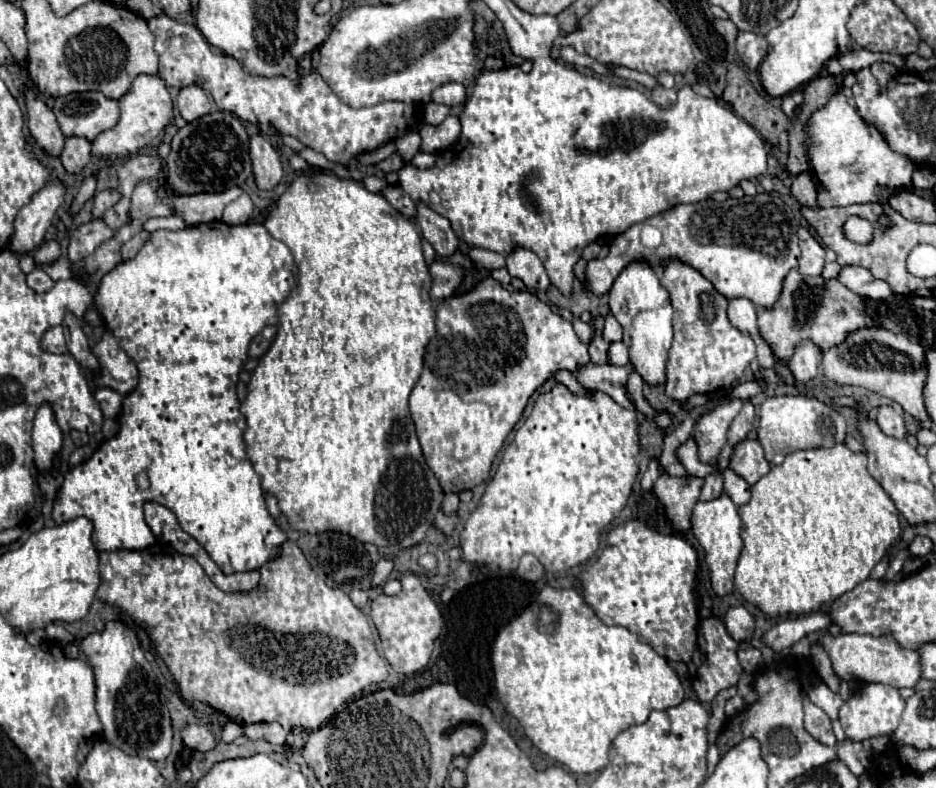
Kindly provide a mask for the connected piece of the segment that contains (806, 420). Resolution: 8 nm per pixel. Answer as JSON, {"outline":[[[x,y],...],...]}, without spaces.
{"outline":[[[803,395],[769,397],[759,409],[759,443],[771,465],[779,465],[785,455],[799,449],[833,447],[845,441],[845,419],[829,405]]]}

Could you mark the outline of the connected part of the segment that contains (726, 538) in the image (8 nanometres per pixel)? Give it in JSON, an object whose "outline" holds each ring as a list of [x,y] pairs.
{"outline":[[[725,493],[719,499],[713,499],[709,503],[699,501],[693,509],[691,523],[693,523],[693,535],[705,551],[705,563],[707,563],[707,569],[709,569],[711,587],[719,597],[725,597],[727,593],[733,591],[735,567],[737,567],[737,559],[739,559],[741,547],[743,547],[741,517],[737,513],[737,507],[733,505],[733,501]]]}

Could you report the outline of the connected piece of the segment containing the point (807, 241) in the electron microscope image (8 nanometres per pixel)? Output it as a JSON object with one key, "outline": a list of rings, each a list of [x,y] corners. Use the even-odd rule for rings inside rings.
{"outline":[[[799,227],[797,237],[801,247],[801,259],[797,269],[803,275],[821,275],[825,265],[825,249],[815,241],[815,237],[809,233],[807,227]]]}

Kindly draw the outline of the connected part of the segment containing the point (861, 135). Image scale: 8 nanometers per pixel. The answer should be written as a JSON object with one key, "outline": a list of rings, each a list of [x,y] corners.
{"outline":[[[841,93],[831,95],[827,105],[813,113],[809,121],[809,145],[811,145],[811,161],[813,161],[813,177],[817,183],[823,183],[825,189],[819,191],[819,205],[821,207],[847,207],[853,203],[875,203],[875,187],[893,187],[893,189],[909,189],[911,187],[911,173],[915,165],[909,163],[903,155],[897,155],[889,149],[885,137],[871,125],[867,125],[859,115],[857,109],[847,103],[847,97]]]}

